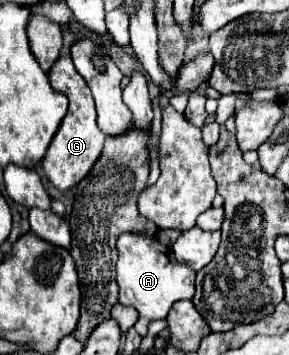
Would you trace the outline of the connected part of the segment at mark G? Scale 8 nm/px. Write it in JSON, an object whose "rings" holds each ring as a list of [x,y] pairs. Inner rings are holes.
{"rings":[[[60,56],[56,60],[56,66],[52,66],[52,70],[48,72],[48,76],[50,76],[52,88],[58,92],[64,92],[68,96],[70,106],[64,116],[64,122],[60,124],[60,130],[56,132],[56,138],[52,138],[52,142],[48,146],[48,154],[44,154],[44,162],[40,162],[40,164],[42,164],[42,170],[48,176],[48,180],[58,190],[68,190],[90,172],[92,164],[96,162],[96,158],[102,152],[102,144],[104,144],[106,136],[100,134],[100,128],[96,126],[96,110],[94,110],[92,94],[84,82],[84,78],[80,78],[76,68],[72,66],[72,58]]]}

